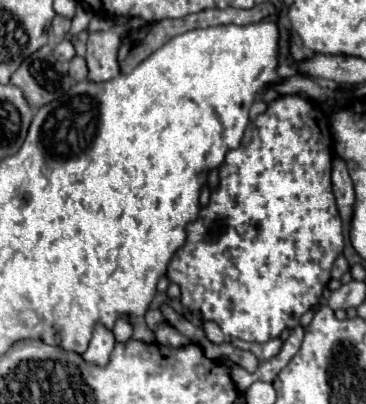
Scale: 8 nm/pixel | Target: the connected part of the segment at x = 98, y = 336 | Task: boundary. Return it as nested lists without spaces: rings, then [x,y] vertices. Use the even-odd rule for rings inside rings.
[[[96,324],[94,332],[92,332],[92,340],[90,340],[86,352],[82,354],[82,358],[92,362],[92,364],[104,366],[108,362],[108,358],[110,358],[110,352],[112,352],[114,344],[116,344],[116,340],[114,340],[112,330],[104,328],[102,324]]]

